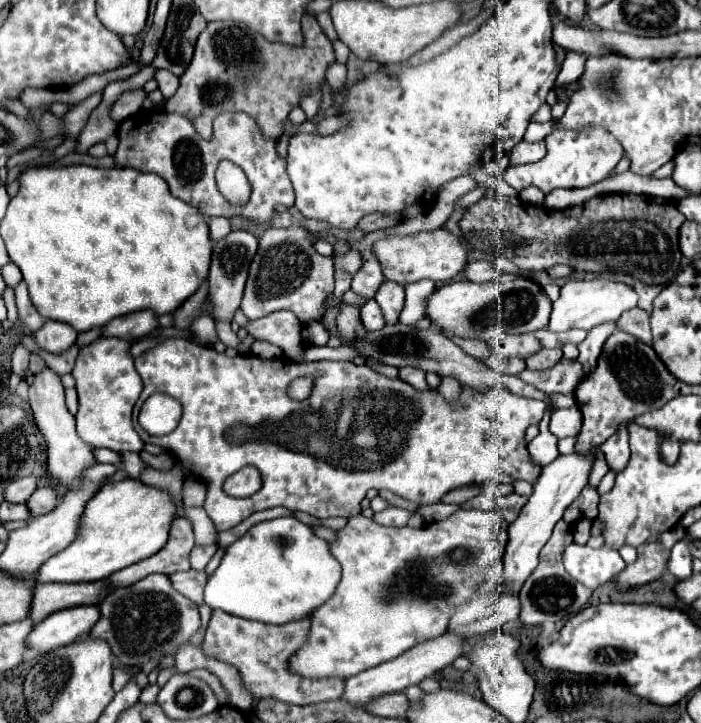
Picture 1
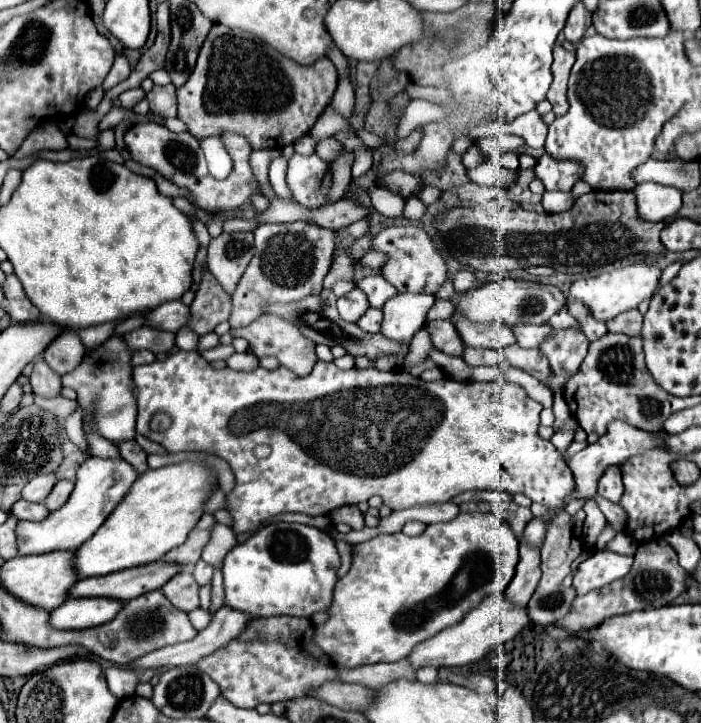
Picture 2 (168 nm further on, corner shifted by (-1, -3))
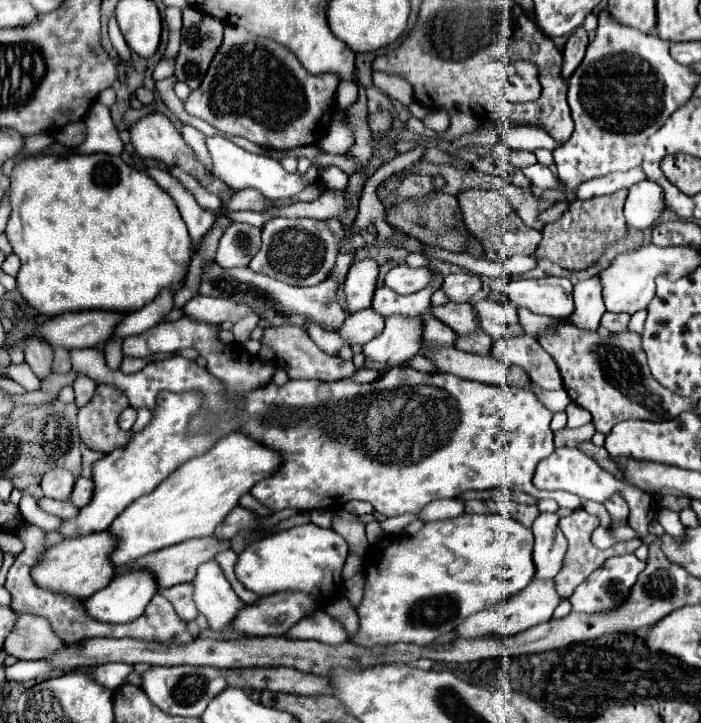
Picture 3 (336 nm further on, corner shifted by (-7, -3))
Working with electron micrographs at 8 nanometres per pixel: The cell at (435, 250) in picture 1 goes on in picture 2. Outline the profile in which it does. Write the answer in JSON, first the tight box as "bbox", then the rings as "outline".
{"bbox":[371,227,447,295],"outline":[[[387,227],[377,237],[373,237],[371,249],[385,251],[389,261],[381,269],[381,275],[399,291],[399,293],[431,293],[435,295],[443,281],[447,279],[447,263],[443,255],[435,249],[431,237],[419,227]]]}

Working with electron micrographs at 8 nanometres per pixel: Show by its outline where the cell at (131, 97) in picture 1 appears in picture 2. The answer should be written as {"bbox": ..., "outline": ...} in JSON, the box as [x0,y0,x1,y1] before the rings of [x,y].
{"bbox":[119,87,145,109],"outline":[[[139,87],[139,89],[129,89],[129,91],[125,91],[125,93],[119,95],[121,105],[123,105],[125,109],[133,109],[143,97],[145,97],[145,91],[143,91],[141,87]]]}

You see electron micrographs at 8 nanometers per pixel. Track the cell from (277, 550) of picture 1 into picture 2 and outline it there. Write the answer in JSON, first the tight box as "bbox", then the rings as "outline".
{"bbox":[225,523,339,617],"outline":[[[271,523],[225,557],[225,605],[255,617],[311,617],[329,609],[337,569],[339,553],[325,531],[301,523]]]}

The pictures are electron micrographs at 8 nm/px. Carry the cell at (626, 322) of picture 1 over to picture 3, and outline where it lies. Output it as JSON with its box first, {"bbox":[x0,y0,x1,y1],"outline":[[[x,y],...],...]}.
{"bbox":[601,313,631,333],"outline":[[[605,313],[601,319],[601,325],[611,333],[619,333],[629,329],[629,319],[631,319],[629,313]]]}

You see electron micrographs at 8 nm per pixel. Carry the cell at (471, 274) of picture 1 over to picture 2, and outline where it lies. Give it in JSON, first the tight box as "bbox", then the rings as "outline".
{"bbox":[453,269,477,293],"outline":[[[463,269],[463,271],[453,275],[453,287],[455,287],[457,293],[463,293],[467,289],[475,289],[477,287],[477,279],[469,269]]]}

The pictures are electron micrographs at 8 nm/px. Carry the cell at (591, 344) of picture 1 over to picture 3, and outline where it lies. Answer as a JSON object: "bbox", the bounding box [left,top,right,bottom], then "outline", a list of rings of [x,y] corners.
{"bbox":[567,277,605,331],"outline":[[[597,277],[581,281],[573,289],[575,311],[567,319],[571,325],[587,331],[595,331],[601,325],[601,317],[605,313],[605,305],[601,299],[601,283]]]}

